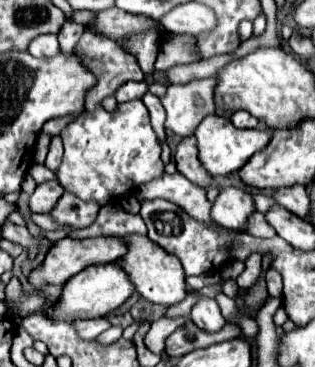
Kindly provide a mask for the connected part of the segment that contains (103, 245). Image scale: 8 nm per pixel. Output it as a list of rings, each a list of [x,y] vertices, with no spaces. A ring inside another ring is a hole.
[[[105,236],[87,238],[87,240],[61,238],[61,240],[57,240],[57,242],[51,246],[51,250],[47,252],[45,260],[41,262],[41,266],[29,272],[27,282],[29,282],[35,290],[41,290],[41,288],[47,286],[47,284],[63,286],[71,276],[79,274],[81,270],[85,270],[85,268],[89,268],[89,266],[95,266],[95,264],[115,262],[115,260],[121,258],[125,252],[127,252],[127,246],[125,246],[125,240],[123,240],[123,238],[105,238]]]

